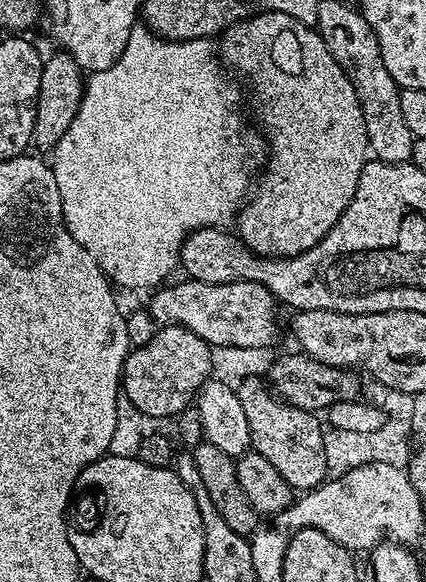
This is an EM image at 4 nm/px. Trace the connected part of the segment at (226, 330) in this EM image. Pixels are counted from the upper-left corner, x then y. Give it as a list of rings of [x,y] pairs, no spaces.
[[[190,279],[182,280],[177,282],[176,285],[171,285],[172,283],[164,284],[150,294],[150,297],[152,297],[149,312],[151,318],[155,320],[156,326],[184,325],[189,331],[193,331],[193,335],[205,339],[207,344],[212,347],[220,345],[220,350],[223,351],[226,351],[229,347],[267,349],[274,343],[275,336],[279,333],[279,317],[275,314],[276,299],[268,289],[252,281],[234,281],[224,285],[210,285]]]

